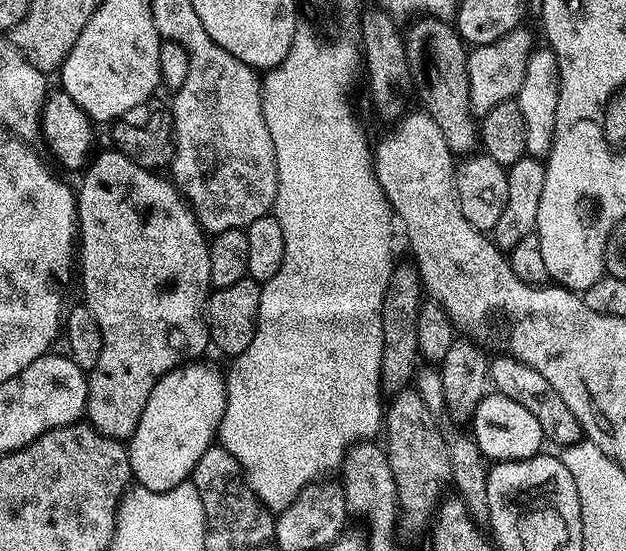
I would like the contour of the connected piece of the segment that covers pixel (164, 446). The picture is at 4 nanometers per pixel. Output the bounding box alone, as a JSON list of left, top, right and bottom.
[127,359,228,493]

